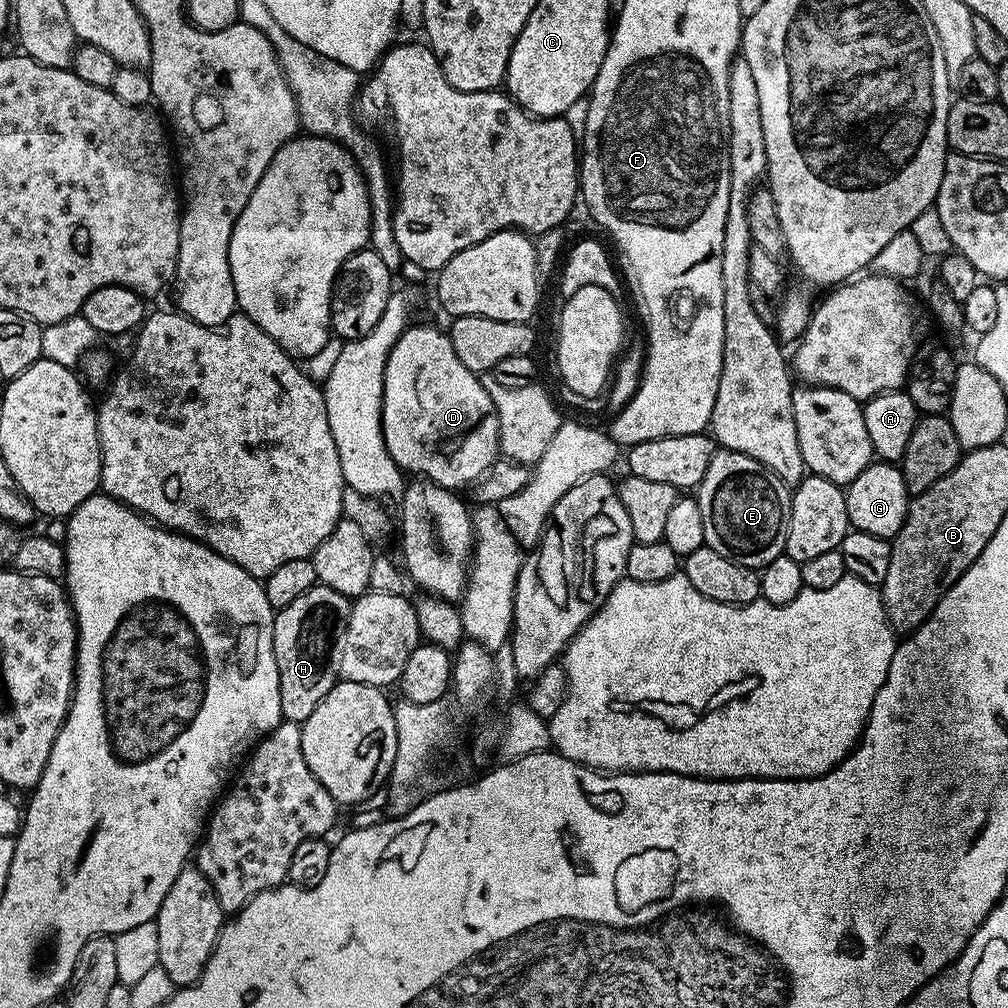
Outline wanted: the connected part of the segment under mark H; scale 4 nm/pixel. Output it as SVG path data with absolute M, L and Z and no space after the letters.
M316 583L306 594L294 598L290 606L279 609L272 621L272 645L278 666L280 687L280 714L284 720L303 724L314 706L326 698L329 690L338 683L342 634L346 634L346 622L350 618L352 600L330 590L325 584Z

